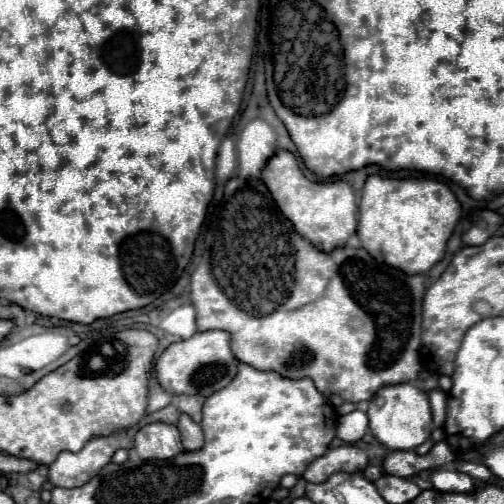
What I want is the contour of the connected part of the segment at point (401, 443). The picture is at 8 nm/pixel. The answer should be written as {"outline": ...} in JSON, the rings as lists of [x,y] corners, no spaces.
{"outline":[[[409,382],[379,388],[375,396],[369,400],[367,416],[371,432],[389,450],[413,450],[419,444],[423,444],[429,438],[429,432],[433,430],[429,398],[419,386]]]}

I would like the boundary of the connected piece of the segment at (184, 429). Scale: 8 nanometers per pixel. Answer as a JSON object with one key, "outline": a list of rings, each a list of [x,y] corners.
{"outline":[[[181,414],[177,428],[181,432],[181,440],[183,440],[183,448],[185,450],[197,450],[203,446],[203,432],[201,426],[197,422],[193,422],[193,418],[189,418],[187,414]]]}

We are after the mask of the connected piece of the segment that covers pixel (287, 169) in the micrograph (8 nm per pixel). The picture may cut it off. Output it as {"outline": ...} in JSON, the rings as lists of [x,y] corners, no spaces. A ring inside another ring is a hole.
{"outline":[[[279,150],[267,162],[267,166],[263,170],[263,182],[269,188],[271,196],[275,198],[277,206],[281,208],[281,212],[293,222],[293,226],[297,228],[297,232],[303,234],[305,238],[309,238],[319,250],[331,252],[337,246],[345,246],[347,240],[349,240],[349,236],[355,234],[355,230],[357,230],[357,200],[355,200],[355,192],[353,192],[353,188],[351,188],[349,182],[343,182],[343,180],[335,180],[335,182],[313,182],[313,180],[309,180],[301,172],[301,168],[297,164],[297,158],[289,150]]]}

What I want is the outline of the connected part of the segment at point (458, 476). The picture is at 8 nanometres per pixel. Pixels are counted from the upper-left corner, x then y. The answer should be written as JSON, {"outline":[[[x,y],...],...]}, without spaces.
{"outline":[[[445,466],[431,472],[431,484],[441,492],[471,492],[475,488],[475,480],[471,476]]]}

